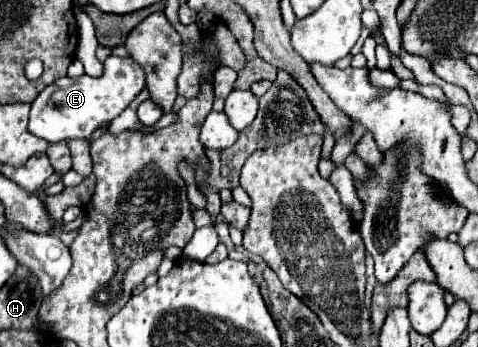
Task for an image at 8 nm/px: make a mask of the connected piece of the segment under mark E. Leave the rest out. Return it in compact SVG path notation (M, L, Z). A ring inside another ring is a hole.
M109 55L103 61L103 75L91 77L59 77L53 85L47 85L31 105L29 131L49 143L63 139L87 139L101 123L115 119L141 91L145 89L145 73L133 59Z

